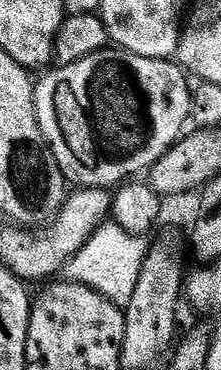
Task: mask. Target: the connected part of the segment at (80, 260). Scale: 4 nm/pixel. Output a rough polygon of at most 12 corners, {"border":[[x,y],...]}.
{"border":[[113,219],[64,276],[122,307],[131,303],[146,238]]}

